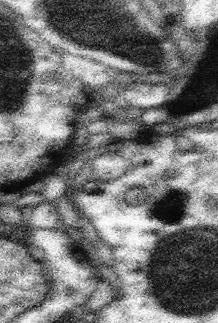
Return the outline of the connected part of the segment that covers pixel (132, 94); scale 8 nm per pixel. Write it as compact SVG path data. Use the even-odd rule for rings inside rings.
M134 83L128 87L122 87L124 99L128 107L140 107L140 109L154 109L164 103L168 103L170 85L152 85L152 83Z

